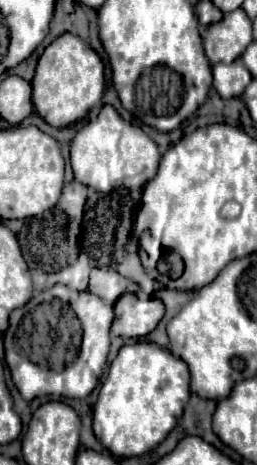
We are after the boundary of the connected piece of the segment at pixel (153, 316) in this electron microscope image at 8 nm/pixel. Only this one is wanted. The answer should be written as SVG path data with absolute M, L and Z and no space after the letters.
M126 293L115 304L115 320L111 326L113 336L141 338L155 330L163 318L163 302L155 297L140 300L136 293Z

